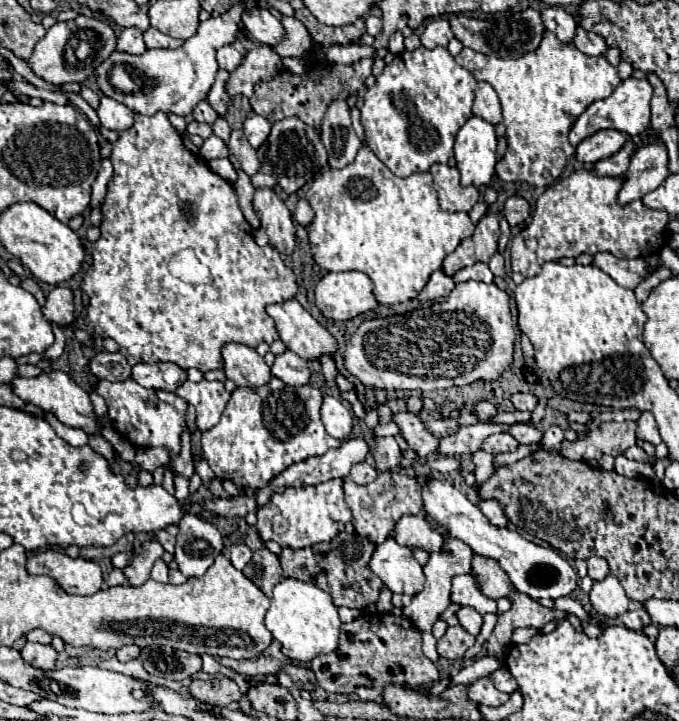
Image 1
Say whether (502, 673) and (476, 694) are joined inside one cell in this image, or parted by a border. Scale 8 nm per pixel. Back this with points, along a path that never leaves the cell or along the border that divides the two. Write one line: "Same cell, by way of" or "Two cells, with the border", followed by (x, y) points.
Two cells, with the border (489, 677), (491, 679), (491, 682), (493, 682), (493, 684), (495, 685), (495, 688), (497, 688), (497, 690), (500, 690), (501, 692), (510, 695)

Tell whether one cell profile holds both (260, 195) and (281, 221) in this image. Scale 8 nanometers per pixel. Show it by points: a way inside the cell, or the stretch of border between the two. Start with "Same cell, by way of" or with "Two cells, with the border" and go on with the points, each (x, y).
Same cell, by way of (282, 219)

